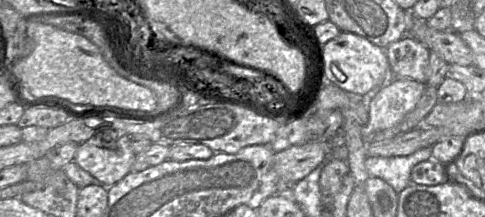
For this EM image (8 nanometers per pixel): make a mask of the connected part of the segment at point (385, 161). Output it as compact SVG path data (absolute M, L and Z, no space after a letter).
M425 147L407 156L370 156L365 165L370 176L383 179L399 194L411 183L412 168L431 159L431 153L431 147Z

